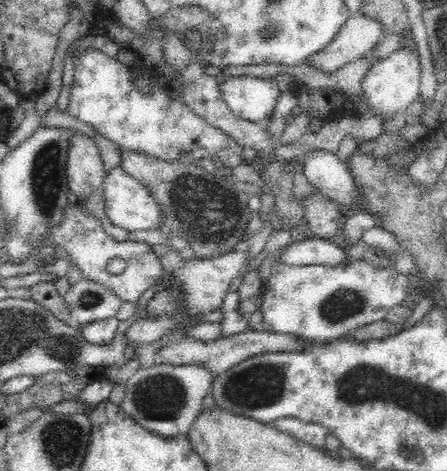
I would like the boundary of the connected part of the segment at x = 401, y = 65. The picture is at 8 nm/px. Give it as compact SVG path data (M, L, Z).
M414 41L408 46L400 45L390 56L379 59L369 68L361 80L361 92L381 114L396 116L404 106L419 96L420 66L419 52Z

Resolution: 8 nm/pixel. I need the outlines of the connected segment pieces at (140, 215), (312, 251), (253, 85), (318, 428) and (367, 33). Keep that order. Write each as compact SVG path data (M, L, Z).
M121 164L106 173L102 188L105 206L117 227L128 233L162 228L158 203L150 197L143 183L130 176Z
M315 237L288 244L287 251L279 259L288 264L323 264L337 267L347 265L354 258L331 241Z
M250 75L228 77L220 87L222 98L237 117L261 123L270 118L283 93L273 78Z
M284 416L273 420L270 425L280 432L285 432L302 442L311 444L315 448L323 449L325 447L324 438L326 438L328 432L327 428L321 424Z
M356 14L348 18L330 44L312 55L306 64L323 72L338 70L346 63L366 56L384 34L381 20Z

